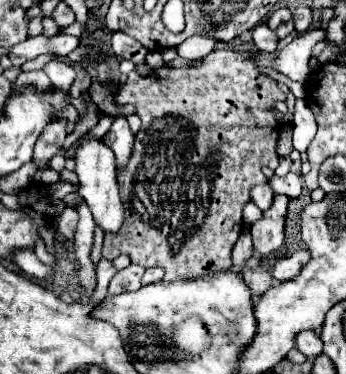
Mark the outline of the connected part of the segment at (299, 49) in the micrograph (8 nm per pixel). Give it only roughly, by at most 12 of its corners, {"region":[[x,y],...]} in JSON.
{"region":[[325,30],[297,34],[273,60],[273,70],[295,82],[311,74],[309,58]]}

